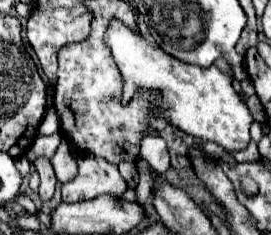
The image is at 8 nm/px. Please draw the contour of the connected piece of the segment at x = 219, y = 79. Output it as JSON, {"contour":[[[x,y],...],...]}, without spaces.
{"contour":[[[110,20],[104,44],[110,48],[110,54],[122,74],[122,104],[128,104],[138,90],[158,92],[162,98],[150,100],[148,108],[152,118],[160,118],[160,114],[164,114],[170,126],[198,140],[212,140],[226,150],[246,148],[246,144],[250,142],[250,124],[254,122],[254,118],[250,116],[242,98],[234,92],[230,74],[218,70],[216,66],[200,68],[182,62],[156,44],[148,42],[140,32],[124,26],[120,20]]]}

